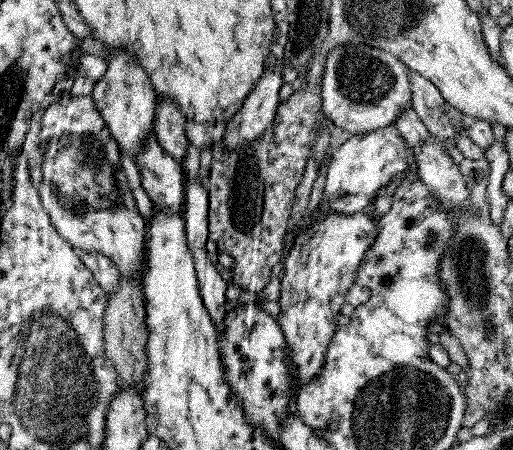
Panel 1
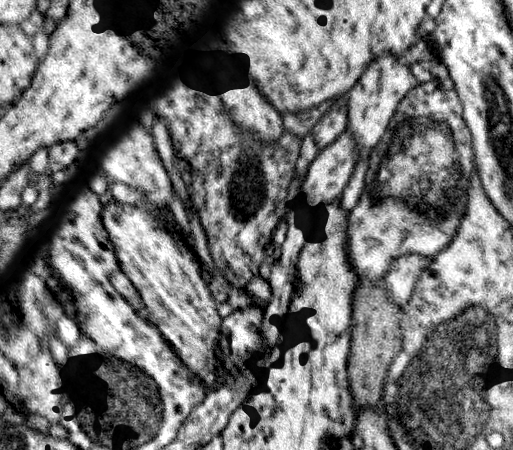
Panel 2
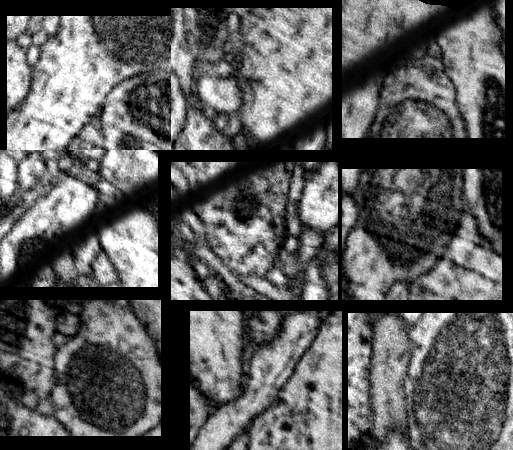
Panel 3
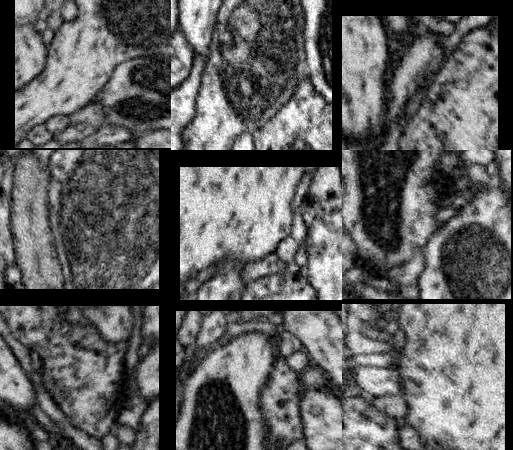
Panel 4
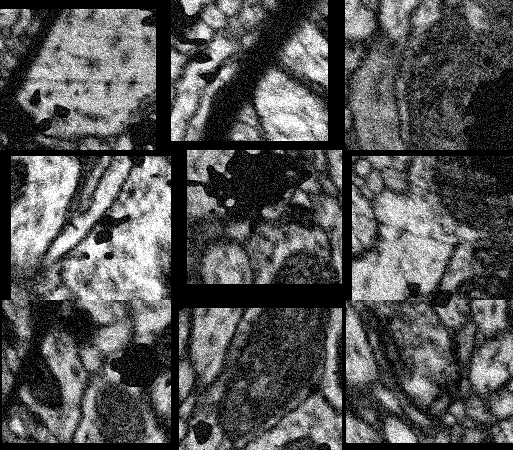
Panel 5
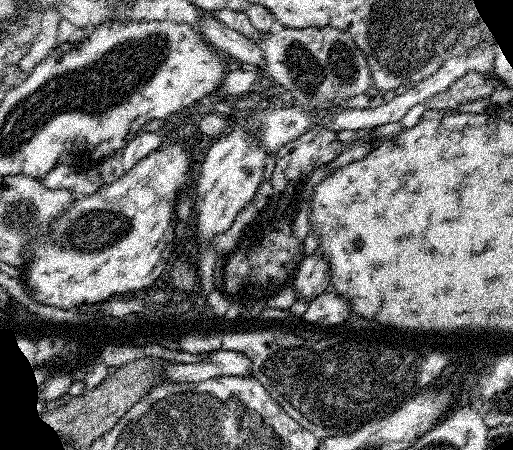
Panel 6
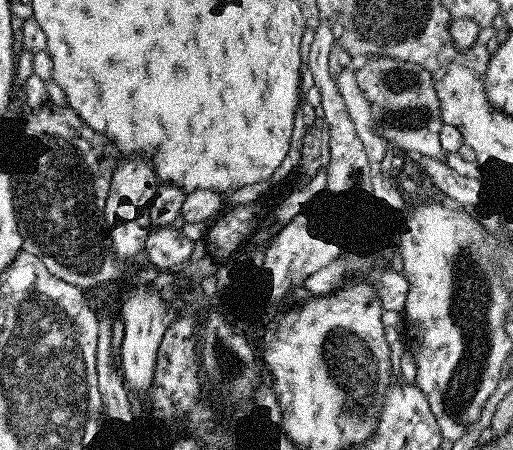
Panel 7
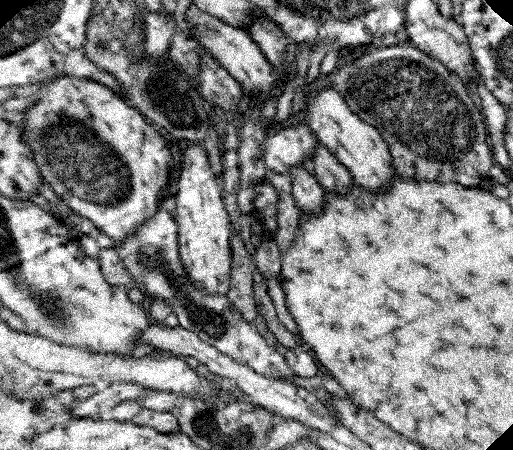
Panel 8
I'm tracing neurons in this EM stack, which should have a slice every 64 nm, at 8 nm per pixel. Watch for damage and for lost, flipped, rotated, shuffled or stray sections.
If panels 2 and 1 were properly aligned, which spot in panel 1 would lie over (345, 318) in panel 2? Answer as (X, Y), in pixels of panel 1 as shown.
(155, 328)

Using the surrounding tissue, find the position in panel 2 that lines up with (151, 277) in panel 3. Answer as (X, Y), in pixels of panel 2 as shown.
(169, 303)

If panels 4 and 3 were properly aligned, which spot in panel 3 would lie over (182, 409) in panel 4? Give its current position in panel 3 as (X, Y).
(7, 262)

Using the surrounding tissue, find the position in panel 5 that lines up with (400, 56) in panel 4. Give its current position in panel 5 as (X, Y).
(84, 174)

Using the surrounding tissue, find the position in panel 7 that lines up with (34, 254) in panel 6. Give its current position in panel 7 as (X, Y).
(360, 418)

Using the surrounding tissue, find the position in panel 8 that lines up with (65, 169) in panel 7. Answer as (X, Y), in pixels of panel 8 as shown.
(434, 137)

